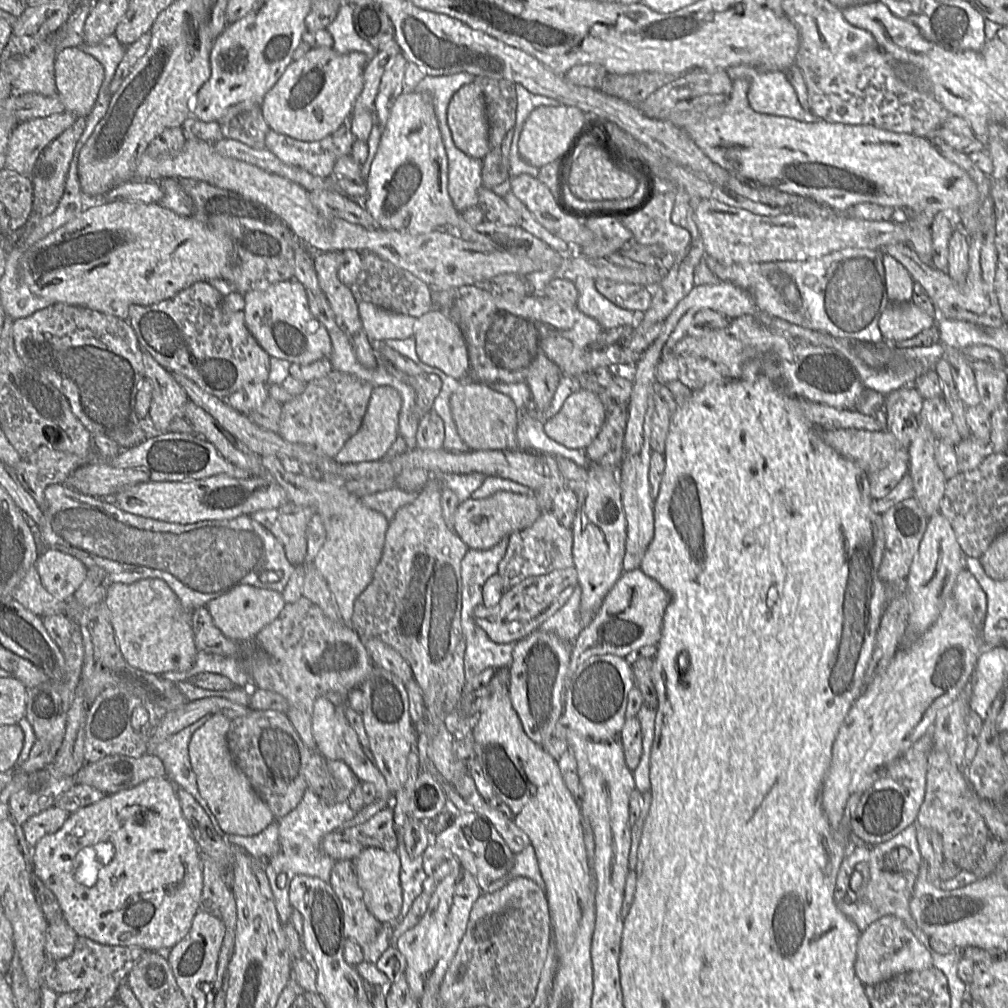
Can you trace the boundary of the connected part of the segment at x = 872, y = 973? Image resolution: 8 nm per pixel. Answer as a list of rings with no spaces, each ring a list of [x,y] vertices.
[[[894,915],[882,916],[860,932],[854,970],[863,985],[875,985],[897,974],[921,971],[932,966],[930,952],[904,922]]]

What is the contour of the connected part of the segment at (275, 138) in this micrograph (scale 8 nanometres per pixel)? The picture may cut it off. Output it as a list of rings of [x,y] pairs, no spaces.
[[[350,120],[333,133],[321,140],[305,142],[269,129],[265,144],[282,162],[303,168],[314,176],[329,177],[333,175],[336,161],[343,156],[350,156],[356,138],[350,128]]]

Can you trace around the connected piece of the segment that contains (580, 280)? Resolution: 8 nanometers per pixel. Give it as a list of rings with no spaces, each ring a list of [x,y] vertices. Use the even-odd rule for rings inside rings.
[[[578,276],[572,282],[578,291],[575,307],[595,319],[605,331],[618,327],[634,327],[641,320],[642,312],[620,308],[600,294],[594,279]]]

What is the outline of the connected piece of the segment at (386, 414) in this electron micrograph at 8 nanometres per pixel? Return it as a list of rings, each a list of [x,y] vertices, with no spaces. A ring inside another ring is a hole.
[[[374,387],[359,430],[337,453],[335,461],[339,464],[356,464],[382,459],[398,435],[400,409],[401,398],[394,388]]]

